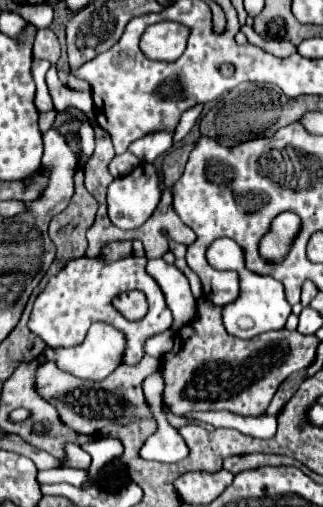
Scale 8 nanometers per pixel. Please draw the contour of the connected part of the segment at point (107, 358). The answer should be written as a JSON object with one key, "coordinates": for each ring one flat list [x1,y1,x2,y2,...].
{"coordinates":[[95,322,89,328,83,344,79,344,75,348,57,348,57,350,55,348,45,348,43,354,39,356,39,360,49,360,49,362,53,360,59,370,63,370,63,372,67,372,75,378,99,382,99,380,107,378,121,364,119,356,123,356,123,334,119,330,103,324,103,322]]}

